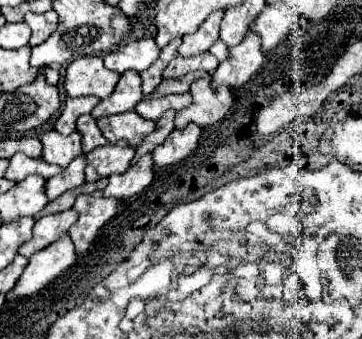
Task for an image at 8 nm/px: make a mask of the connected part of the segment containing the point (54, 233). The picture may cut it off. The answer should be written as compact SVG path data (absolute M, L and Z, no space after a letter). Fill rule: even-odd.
M71 208L71 210L65 210L65 212L59 212L59 214L51 214L51 216L43 216L35 222L33 226L33 238L23 244L19 248L19 254L23 256L33 256L35 252L43 250L45 246L53 244L63 232L69 230L69 226L77 220L77 212Z

